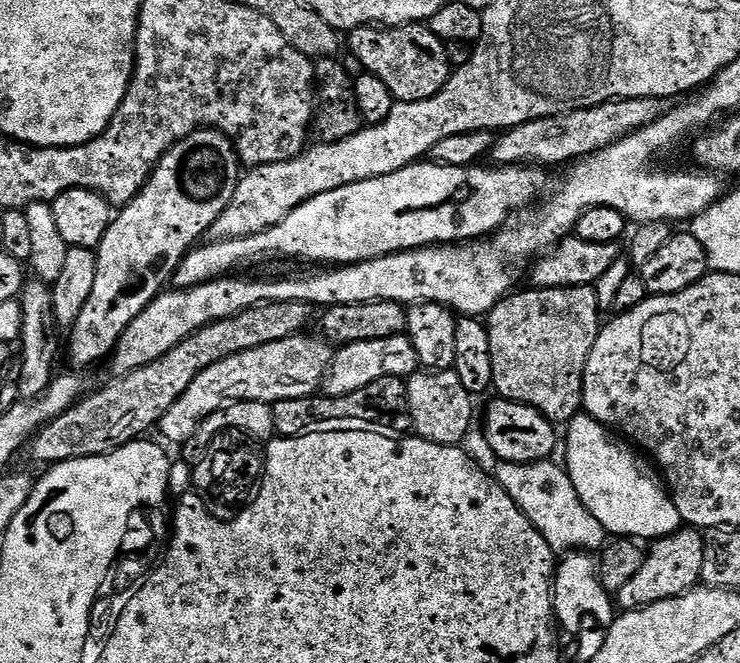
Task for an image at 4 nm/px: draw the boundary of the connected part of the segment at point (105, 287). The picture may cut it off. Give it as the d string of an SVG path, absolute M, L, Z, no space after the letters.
M214 128L191 132L160 159L142 191L113 215L111 226L106 230L99 248L95 249L98 275L94 278L94 290L90 290L90 298L86 298L82 314L78 314L67 333L68 360L74 367L88 368L99 360L107 361L111 357L126 326L130 326L130 322L134 322L134 318L150 306L152 299L165 291L167 284L164 283L175 277L185 256L207 237L214 222L222 218L222 210L230 206L230 198L234 198L234 190L238 190L241 175L242 165L236 148L227 136Z

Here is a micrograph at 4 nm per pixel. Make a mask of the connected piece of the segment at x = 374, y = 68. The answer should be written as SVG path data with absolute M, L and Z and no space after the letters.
M423 23L354 28L351 32L347 33L346 48L352 51L353 58L364 67L361 69L367 75L377 76L378 78L382 78L382 82L386 82L393 101L401 104L434 98L446 87L454 71L452 62L448 59L448 49L445 41L437 38Z

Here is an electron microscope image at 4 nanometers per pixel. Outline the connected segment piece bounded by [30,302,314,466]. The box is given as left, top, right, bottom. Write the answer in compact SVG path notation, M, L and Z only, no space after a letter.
M274 302L242 310L242 314L234 314L234 318L226 318L198 330L162 358L128 376L113 379L113 384L106 385L101 392L85 395L76 401L75 406L45 424L30 442L33 458L43 466L51 466L67 460L105 456L131 440L141 439L151 428L153 431L159 425L166 410L170 410L170 406L186 394L190 382L194 382L202 370L214 366L214 362L222 362L222 358L303 333L312 315L314 309L311 304Z

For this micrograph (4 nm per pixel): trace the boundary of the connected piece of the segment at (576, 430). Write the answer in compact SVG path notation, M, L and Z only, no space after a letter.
M577 414L573 420L568 421L566 431L568 431L568 461L566 461L568 477L572 479L578 498L584 503L586 510L590 510L590 514L594 514L594 518L598 518L605 533L616 538L651 542L674 534L681 528L680 515L667 487L654 471L653 465L635 447L621 442L603 424L599 424L593 416L587 414Z

